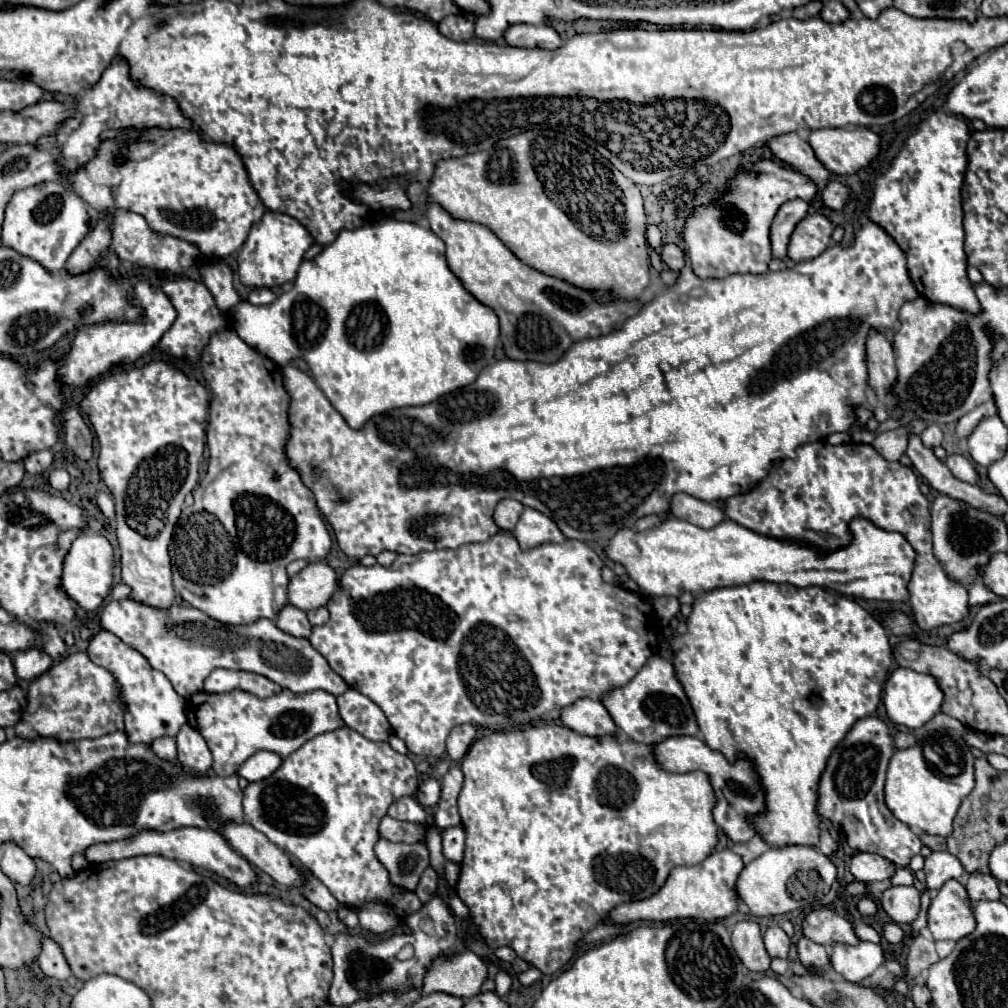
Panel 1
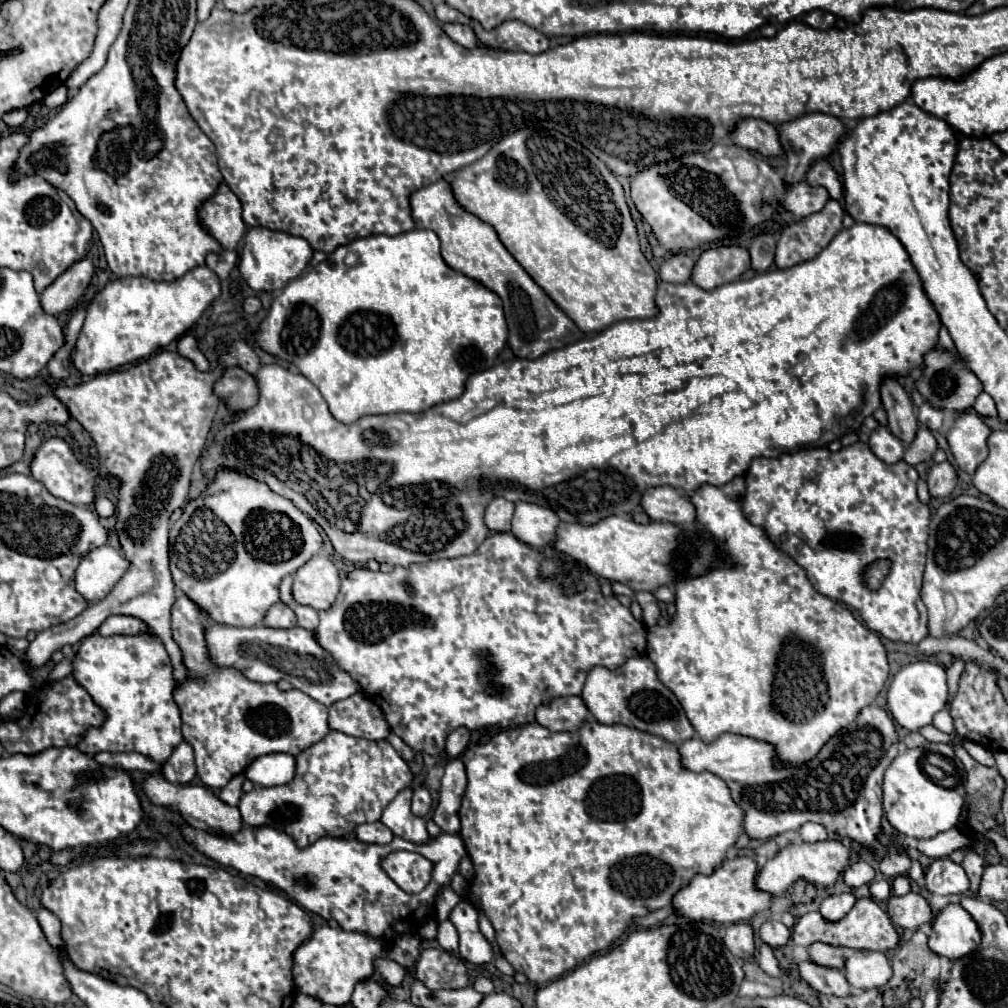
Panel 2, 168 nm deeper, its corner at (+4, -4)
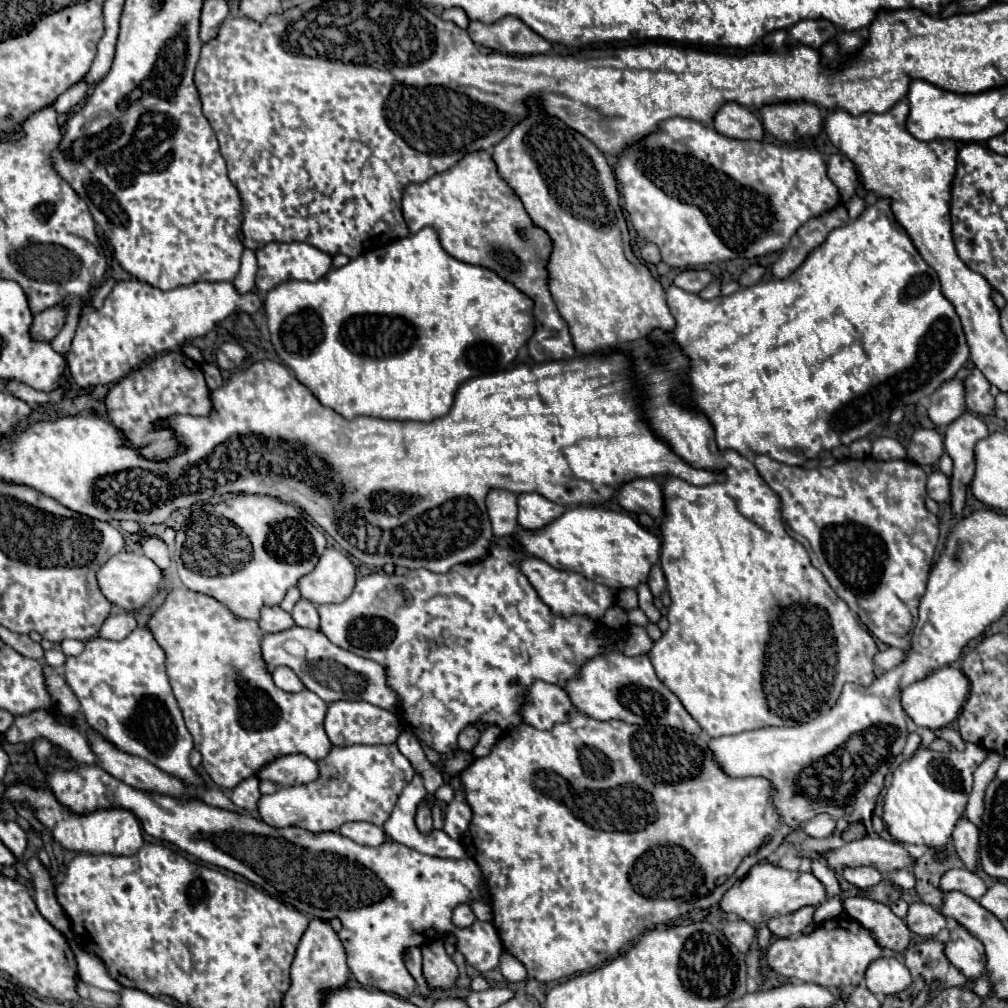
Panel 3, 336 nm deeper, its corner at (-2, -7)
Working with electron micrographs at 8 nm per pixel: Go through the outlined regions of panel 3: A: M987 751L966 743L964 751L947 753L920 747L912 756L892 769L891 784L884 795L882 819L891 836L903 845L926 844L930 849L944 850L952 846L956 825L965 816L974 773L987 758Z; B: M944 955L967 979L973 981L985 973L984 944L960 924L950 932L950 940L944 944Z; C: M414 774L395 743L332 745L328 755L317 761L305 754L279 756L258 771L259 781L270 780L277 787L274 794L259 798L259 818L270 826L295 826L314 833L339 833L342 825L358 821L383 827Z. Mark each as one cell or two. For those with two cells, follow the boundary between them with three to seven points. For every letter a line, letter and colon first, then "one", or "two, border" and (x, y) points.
A: one
B: one
C: two, border (316, 761), (315, 764), (318, 772), (313, 780), (297, 785), (277, 787)

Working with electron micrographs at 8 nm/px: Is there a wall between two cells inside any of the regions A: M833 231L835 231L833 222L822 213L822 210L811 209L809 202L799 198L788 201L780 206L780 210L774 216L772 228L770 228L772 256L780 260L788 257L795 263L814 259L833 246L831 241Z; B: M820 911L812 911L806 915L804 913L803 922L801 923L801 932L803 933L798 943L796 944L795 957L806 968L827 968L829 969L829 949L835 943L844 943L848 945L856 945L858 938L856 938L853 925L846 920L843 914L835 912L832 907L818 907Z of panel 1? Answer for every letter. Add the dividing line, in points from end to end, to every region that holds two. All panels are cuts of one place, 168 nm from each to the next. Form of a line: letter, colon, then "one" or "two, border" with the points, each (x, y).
A: two, border (811, 209), (795, 226), (789, 236), (787, 256)
B: two, border (803, 934), (811, 940), (828, 947)

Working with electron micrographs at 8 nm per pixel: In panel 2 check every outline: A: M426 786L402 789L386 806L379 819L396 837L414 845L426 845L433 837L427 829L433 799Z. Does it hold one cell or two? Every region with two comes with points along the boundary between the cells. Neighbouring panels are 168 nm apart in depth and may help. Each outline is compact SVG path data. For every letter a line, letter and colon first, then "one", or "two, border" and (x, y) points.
A: two, border (413, 787), (410, 797), (410, 809), (418, 816), (426, 819)

